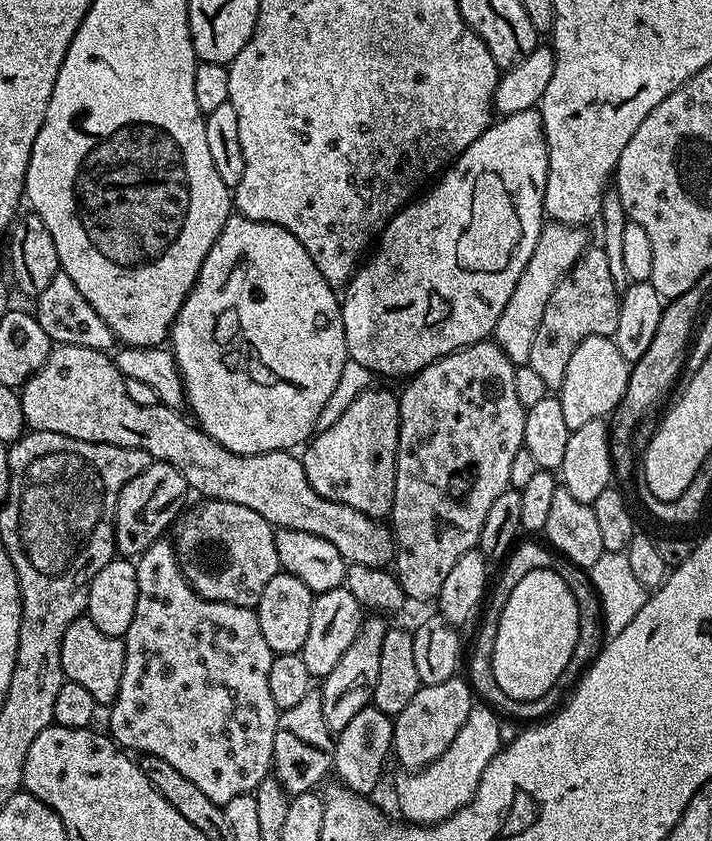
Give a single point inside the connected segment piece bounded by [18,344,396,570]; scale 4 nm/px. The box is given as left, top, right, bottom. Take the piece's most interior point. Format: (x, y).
(78, 391)

